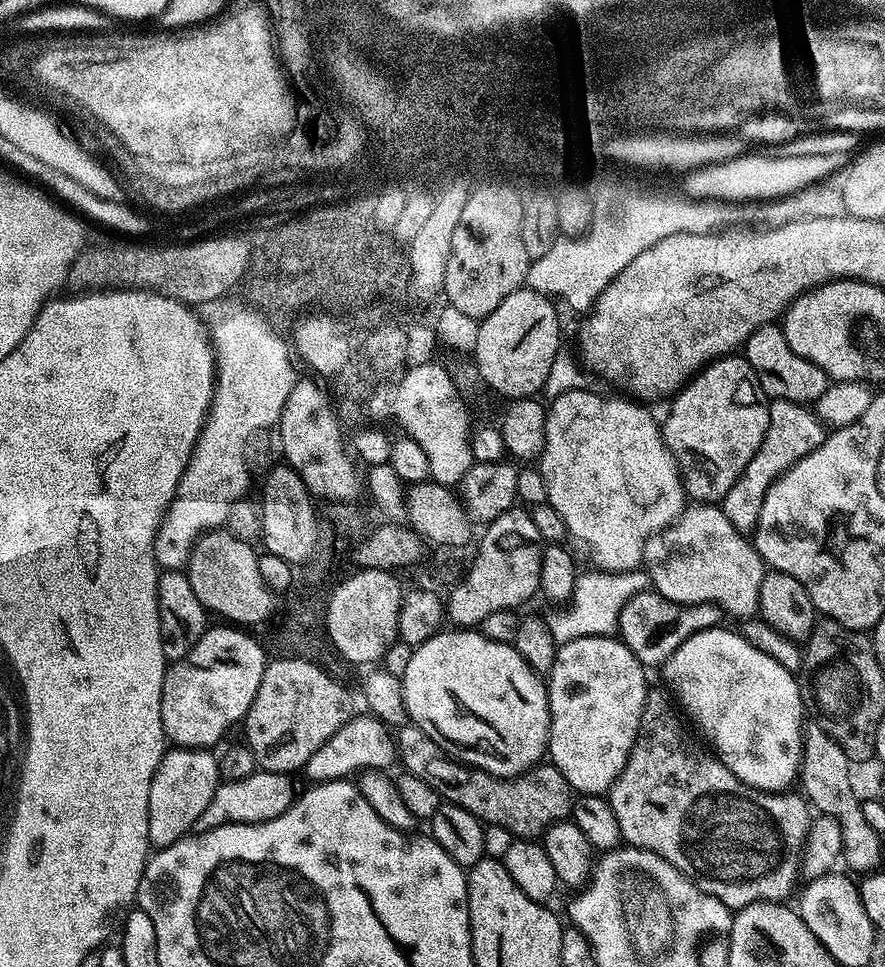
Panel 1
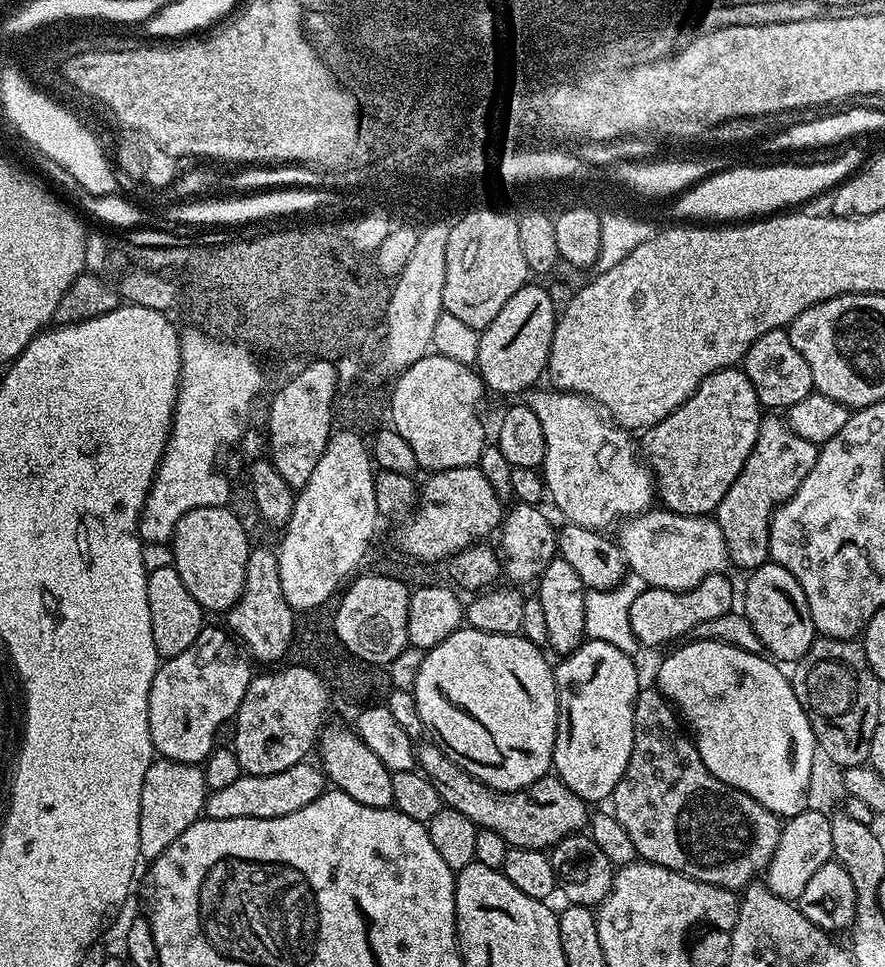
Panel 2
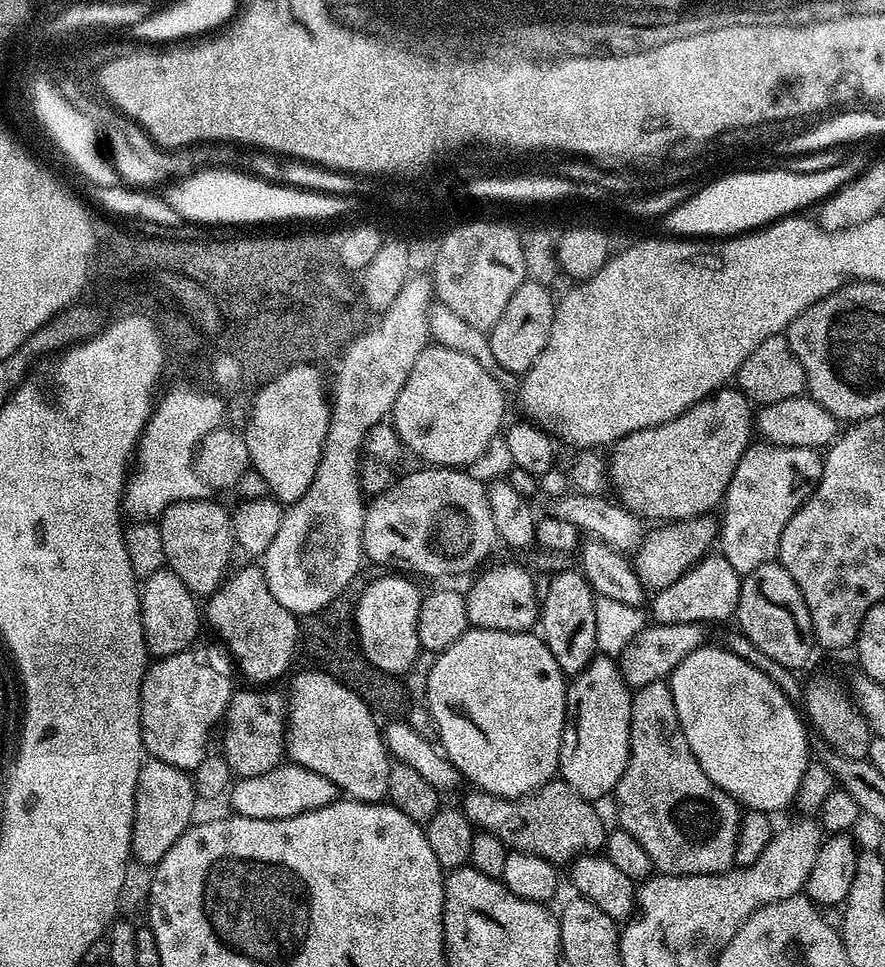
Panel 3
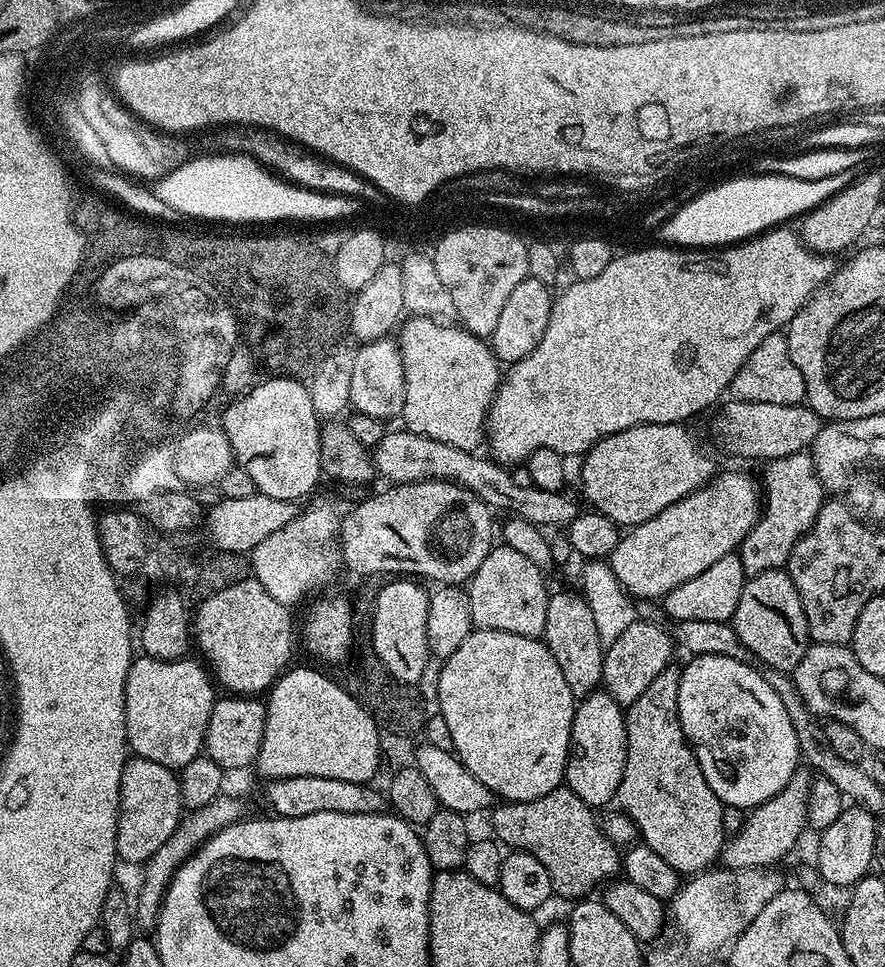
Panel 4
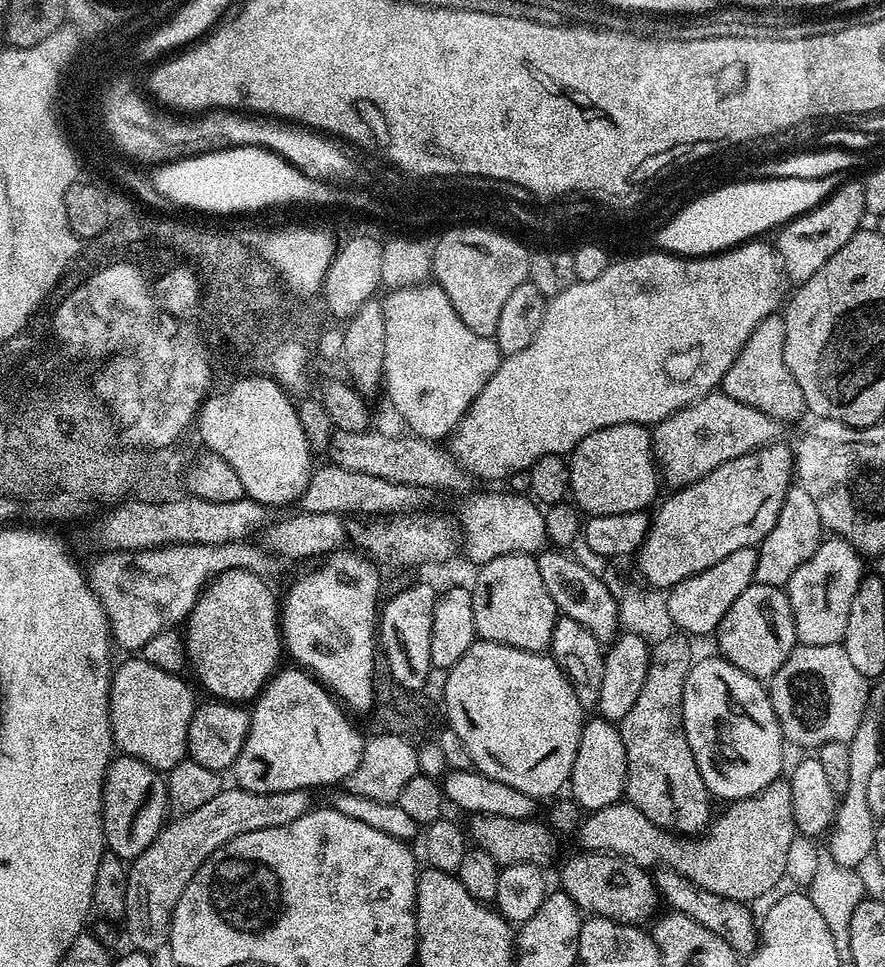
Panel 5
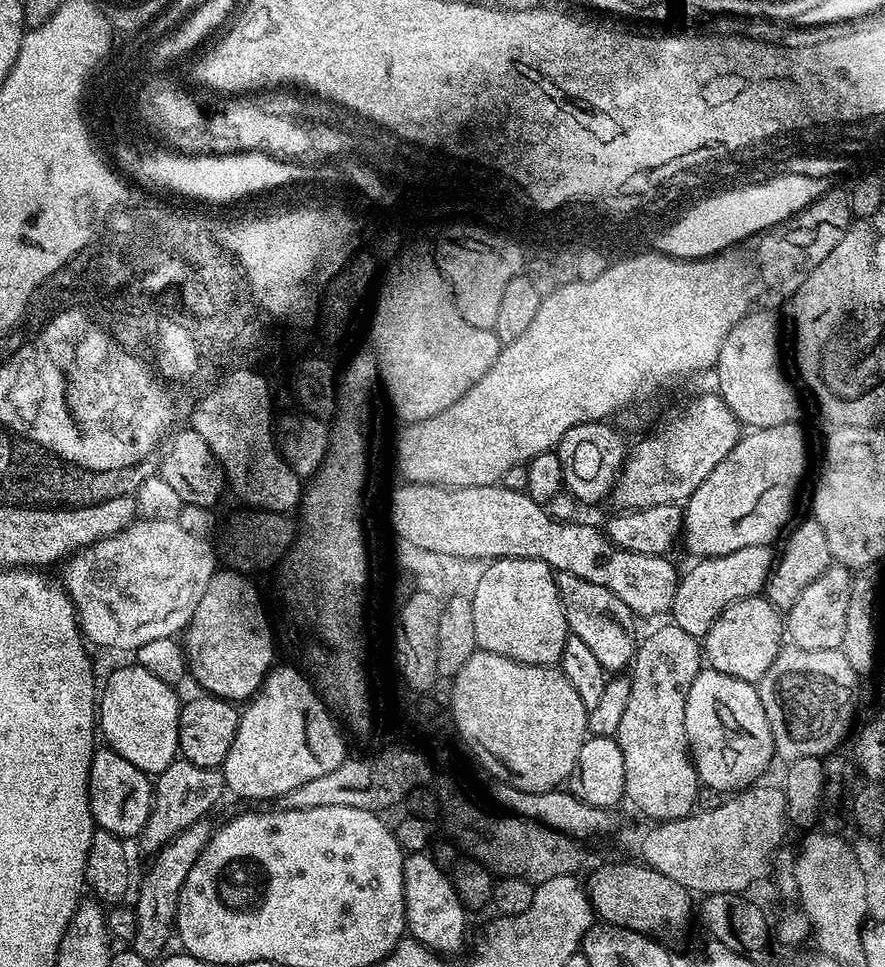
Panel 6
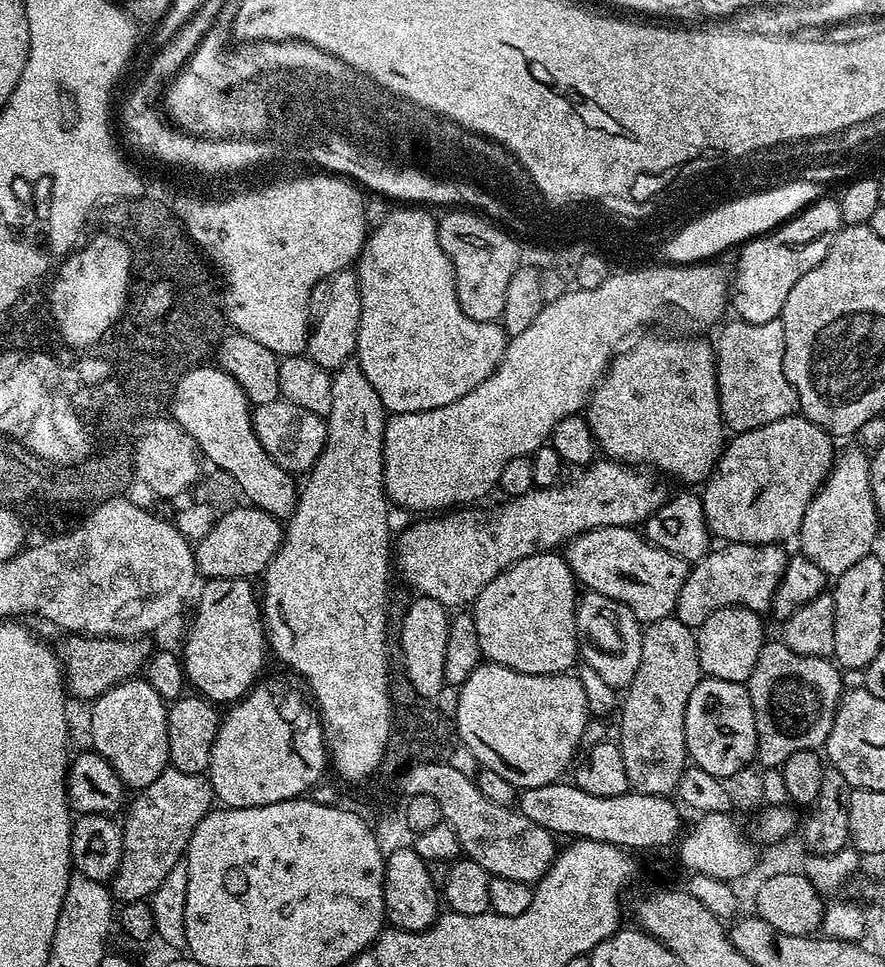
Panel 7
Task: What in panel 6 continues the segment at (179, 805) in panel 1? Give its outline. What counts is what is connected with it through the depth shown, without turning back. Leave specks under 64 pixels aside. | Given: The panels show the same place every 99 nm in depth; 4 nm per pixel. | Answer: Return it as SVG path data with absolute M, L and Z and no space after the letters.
M107 746L97 747L92 754L90 774L88 775L88 801L92 811L93 825L97 829L117 836L123 842L130 841L131 836L132 839L139 837L140 831L146 826L146 818L150 818L153 787L153 781L145 772L138 770L136 766L130 766L130 762L126 762L114 749Z

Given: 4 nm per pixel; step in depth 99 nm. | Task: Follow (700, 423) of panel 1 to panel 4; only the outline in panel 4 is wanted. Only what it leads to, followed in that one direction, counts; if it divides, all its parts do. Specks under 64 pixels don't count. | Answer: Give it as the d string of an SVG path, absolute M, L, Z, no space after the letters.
M687 423L639 424L602 438L584 453L580 488L591 507L615 524L646 522L717 475L718 468Z

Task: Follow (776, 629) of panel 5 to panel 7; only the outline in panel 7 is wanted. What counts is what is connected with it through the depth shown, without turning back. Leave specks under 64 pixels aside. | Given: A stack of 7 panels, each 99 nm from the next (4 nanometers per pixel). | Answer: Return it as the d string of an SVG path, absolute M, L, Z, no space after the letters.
M716 608L695 629L698 646L698 662L705 677L722 682L747 685L750 674L758 666L758 654L766 643L761 613L751 612L749 608Z

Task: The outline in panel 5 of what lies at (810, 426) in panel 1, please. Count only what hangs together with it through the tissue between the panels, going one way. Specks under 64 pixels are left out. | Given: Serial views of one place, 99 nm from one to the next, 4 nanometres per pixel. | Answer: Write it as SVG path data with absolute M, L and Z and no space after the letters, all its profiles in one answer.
M792 486L782 502L778 520L774 528L756 548L758 566L754 566L754 581L762 586L784 588L790 582L794 570L802 566L802 562L814 555L820 541L825 539L826 529L818 518L818 506L810 499L810 494L799 486Z

